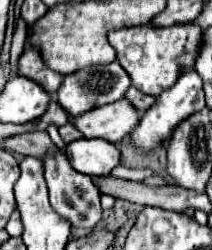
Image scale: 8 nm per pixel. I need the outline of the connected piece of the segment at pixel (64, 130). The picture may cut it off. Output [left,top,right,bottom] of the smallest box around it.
[60,121,82,143]

